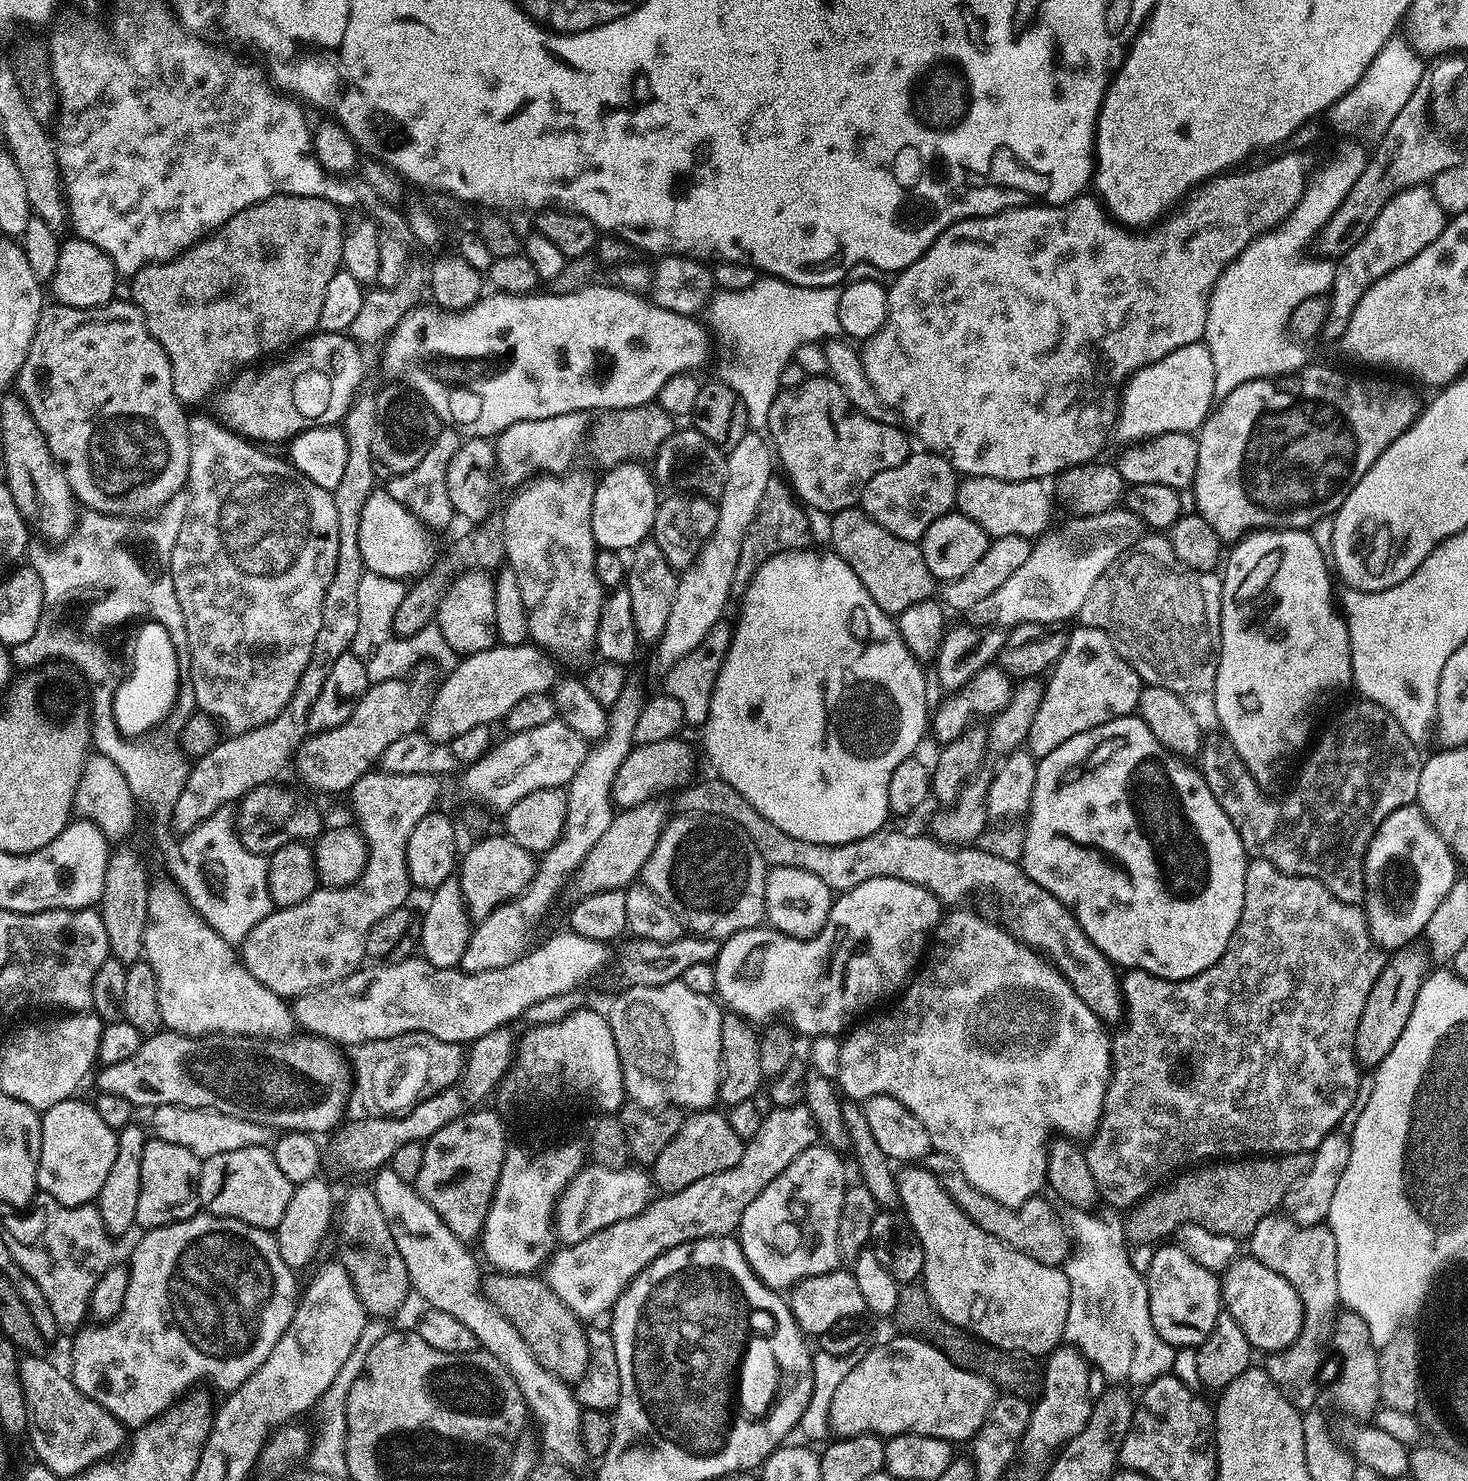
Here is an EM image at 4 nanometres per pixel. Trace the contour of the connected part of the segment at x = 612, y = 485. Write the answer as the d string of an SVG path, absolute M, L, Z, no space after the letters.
M627 460L607 469L602 478L597 481L594 510L592 511L592 525L595 526L595 540L601 549L625 552L634 549L641 541L647 539L651 533L657 506L660 501L660 493L656 490L657 481L638 460Z

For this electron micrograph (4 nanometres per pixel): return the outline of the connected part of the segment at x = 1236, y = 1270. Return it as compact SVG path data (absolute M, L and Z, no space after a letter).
M1248 1254L1243 1256L1228 1264L1228 1284L1219 1285L1223 1311L1230 1313L1234 1322L1242 1326L1242 1334L1246 1334L1253 1349L1260 1351L1261 1348L1264 1354L1282 1351L1305 1331L1305 1303L1282 1274L1274 1274L1274 1270L1262 1266L1262 1262Z

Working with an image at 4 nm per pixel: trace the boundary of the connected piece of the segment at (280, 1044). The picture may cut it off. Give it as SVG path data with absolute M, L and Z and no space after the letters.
M161 1030L141 1042L130 1058L103 1067L95 1087L102 1092L122 1094L133 1106L177 1104L183 1108L212 1108L234 1118L262 1124L269 1130L331 1133L345 1119L344 1111L352 1096L352 1068L339 1052L341 1049L323 1036L284 1035L265 1038L231 1030L211 1030L203 1034Z

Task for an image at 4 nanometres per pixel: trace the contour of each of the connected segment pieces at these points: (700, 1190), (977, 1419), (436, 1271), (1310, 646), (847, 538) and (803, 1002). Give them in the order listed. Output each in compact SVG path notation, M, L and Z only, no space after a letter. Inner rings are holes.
M804 1102L773 1107L769 1116L763 1117L752 1140L745 1143L740 1161L730 1166L730 1170L722 1170L722 1174L710 1174L710 1178L698 1178L698 1182L686 1186L686 1190L657 1195L648 1201L648 1205L641 1212L630 1218L622 1218L622 1222L614 1222L614 1226L606 1226L602 1231L590 1234L590 1238L577 1244L557 1247L546 1260L546 1281L550 1290L581 1321L592 1322L588 1320L602 1315L603 1312L604 1315L611 1313L616 1300L624 1293L629 1282L635 1280L642 1269L650 1266L654 1258L691 1240L733 1235L739 1229L742 1214L746 1214L746 1206L750 1206L750 1202L754 1202L754 1198L758 1198L758 1194L762 1194L762 1190L766 1190L766 1186L770 1186L770 1182L774 1182L774 1178L778 1178L778 1174L782 1174L782 1170L786 1170L786 1166L790 1166L790 1162L798 1158L798 1154L802 1154L802 1150L817 1143L816 1134L818 1135L816 1120Z
M896 1334L893 1340L888 1340L877 1348L870 1348L859 1357L861 1360L856 1365L852 1364L847 1369L845 1377L834 1391L828 1416L828 1427L833 1437L874 1435L887 1438L900 1436L903 1432L913 1432L919 1436L933 1436L949 1442L971 1441L982 1426L984 1415L994 1399L994 1389L988 1381L954 1366L954 1362L950 1362L946 1354L917 1336Z
M390 1166L379 1169L374 1191L378 1206L394 1234L394 1246L406 1262L408 1277L412 1280L415 1293L425 1300L425 1305L446 1310L462 1322L466 1322L476 1333L476 1339L483 1351L489 1352L518 1382L518 1390L524 1396L524 1403L544 1425L544 1440L552 1448L564 1448L573 1443L580 1426L580 1403L573 1389L550 1370L544 1369L535 1360L530 1346L519 1336L518 1330L491 1308L480 1291L482 1272L476 1266L476 1260L467 1243L459 1240L442 1218L424 1199L418 1195L413 1185L402 1182Z
M1258 530L1253 534L1246 536L1241 539L1239 543L1235 545L1236 550L1232 554L1232 561L1228 564L1228 573L1223 573L1222 576L1222 610L1220 611L1220 661L1218 662L1218 678L1216 679L1216 705L1218 706L1218 718L1220 719L1220 728L1222 729L1223 735L1232 744L1233 752L1238 754L1238 758L1246 766L1246 770L1249 772L1256 783L1261 786L1267 786L1272 780L1272 775L1276 772L1276 763L1279 760L1284 760L1287 756L1292 756L1304 743L1308 740L1308 735L1312 732L1312 711L1323 702L1324 696L1328 696L1331 692L1336 692L1339 688L1353 687L1354 681L1352 678L1352 651L1350 650L1350 638L1348 637L1348 627L1344 625L1343 615L1338 611L1337 601L1334 599L1334 588L1332 592L1332 580L1328 577L1328 568L1330 572L1330 564L1326 559L1326 552L1320 549L1318 541L1312 537L1311 531L1305 530L1303 532L1277 532L1275 530Z
M858 506L831 513L829 520L832 520L828 524L831 551L841 556L846 566L858 574L858 582L866 586L870 598L878 602L882 611L896 618L912 606L933 599L938 581L930 574L930 566L926 566L926 558L922 558L919 543L890 534L890 530L878 526L878 522L871 520Z
M870 878L870 882L862 882L862 886L854 886L835 897L824 929L810 940L795 940L764 926L729 936L719 945L714 961L716 991L721 997L728 996L740 1011L737 1013L753 1021L764 1020L771 1012L788 1007L806 1037L839 1037L853 1021L865 1015L863 1012L871 1004L886 999L891 992L899 993L909 983L942 919L940 908L942 901L936 893L921 884L902 878ZM740 964L752 964L752 968L740 973Z

